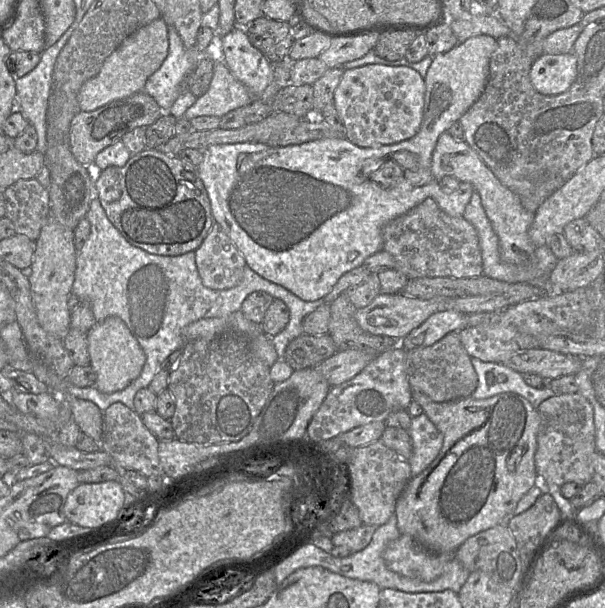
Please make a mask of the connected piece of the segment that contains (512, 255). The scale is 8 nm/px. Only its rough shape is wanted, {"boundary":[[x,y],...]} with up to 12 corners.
{"boundary":[[442,133],[431,171],[479,193],[504,262],[536,261],[535,213],[465,141]]}

